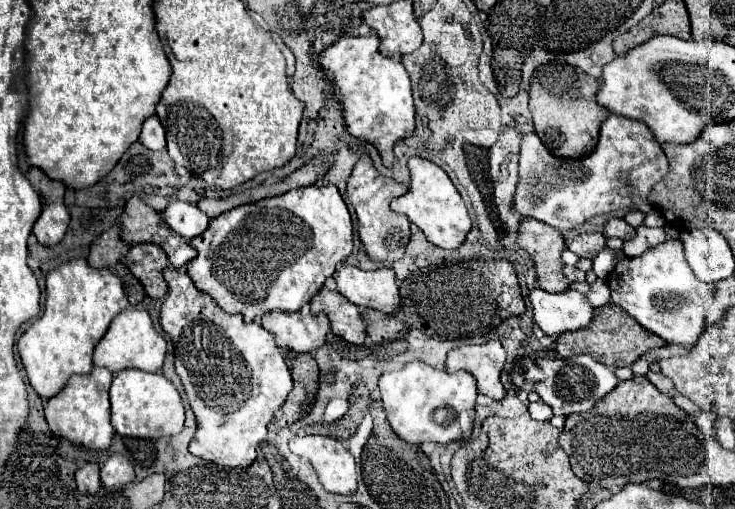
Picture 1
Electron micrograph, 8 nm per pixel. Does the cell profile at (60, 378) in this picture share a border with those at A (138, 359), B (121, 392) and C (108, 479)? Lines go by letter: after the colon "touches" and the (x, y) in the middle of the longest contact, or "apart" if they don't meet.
A: touches (101, 338)
B: apart
C: apart

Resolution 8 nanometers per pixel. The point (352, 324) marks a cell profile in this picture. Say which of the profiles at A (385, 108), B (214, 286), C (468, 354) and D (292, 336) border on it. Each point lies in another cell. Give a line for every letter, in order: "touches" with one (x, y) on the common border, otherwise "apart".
A: apart
B: touches (315, 294)
C: apart
D: touches (325, 315)

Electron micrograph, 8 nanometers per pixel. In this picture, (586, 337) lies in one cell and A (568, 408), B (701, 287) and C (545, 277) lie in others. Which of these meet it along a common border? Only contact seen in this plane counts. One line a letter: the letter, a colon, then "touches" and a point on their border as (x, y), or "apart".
A: touches (587, 355)
B: touches (639, 323)
C: apart

